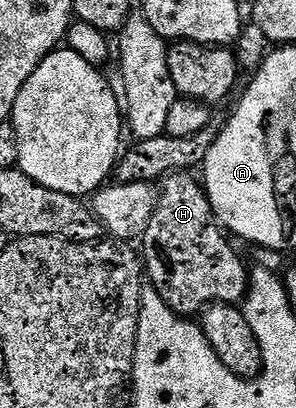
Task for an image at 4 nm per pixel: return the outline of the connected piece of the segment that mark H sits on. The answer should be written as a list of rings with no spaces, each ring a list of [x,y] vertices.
[[[181,171],[162,181],[155,213],[141,238],[141,259],[150,287],[156,288],[159,297],[184,318],[202,313],[209,304],[238,305],[247,294],[249,279],[248,266],[231,249],[232,241],[211,211],[206,188],[191,176]]]

